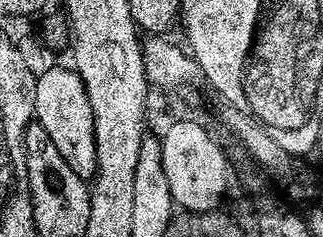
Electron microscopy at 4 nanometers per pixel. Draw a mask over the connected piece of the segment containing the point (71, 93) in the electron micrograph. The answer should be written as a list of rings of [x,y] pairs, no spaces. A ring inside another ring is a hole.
[[[75,68],[56,69],[52,77],[36,82],[35,120],[50,135],[54,147],[66,159],[66,163],[79,177],[92,179],[96,176],[96,136],[94,135],[94,111],[86,93],[84,80],[76,74]]]

